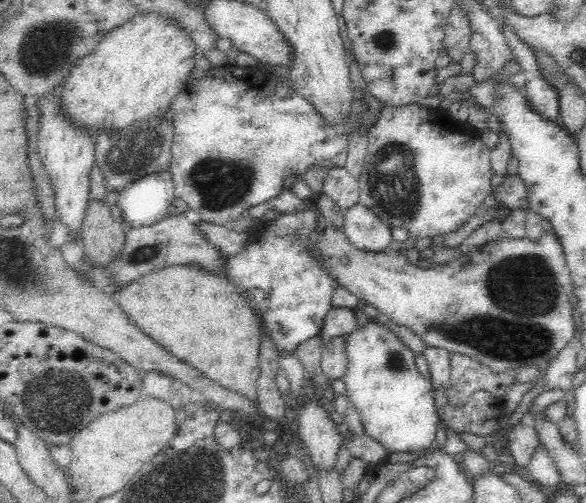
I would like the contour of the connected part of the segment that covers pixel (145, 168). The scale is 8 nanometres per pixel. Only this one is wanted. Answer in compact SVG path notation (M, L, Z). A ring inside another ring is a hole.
M165 117L139 120L123 130L93 128L95 162L102 171L107 192L124 190L133 181L153 172L170 170L174 126Z

